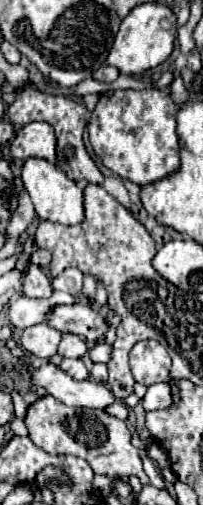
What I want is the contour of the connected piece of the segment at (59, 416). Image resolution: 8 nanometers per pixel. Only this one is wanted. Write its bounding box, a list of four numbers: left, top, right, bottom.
[26,395,150,485]

